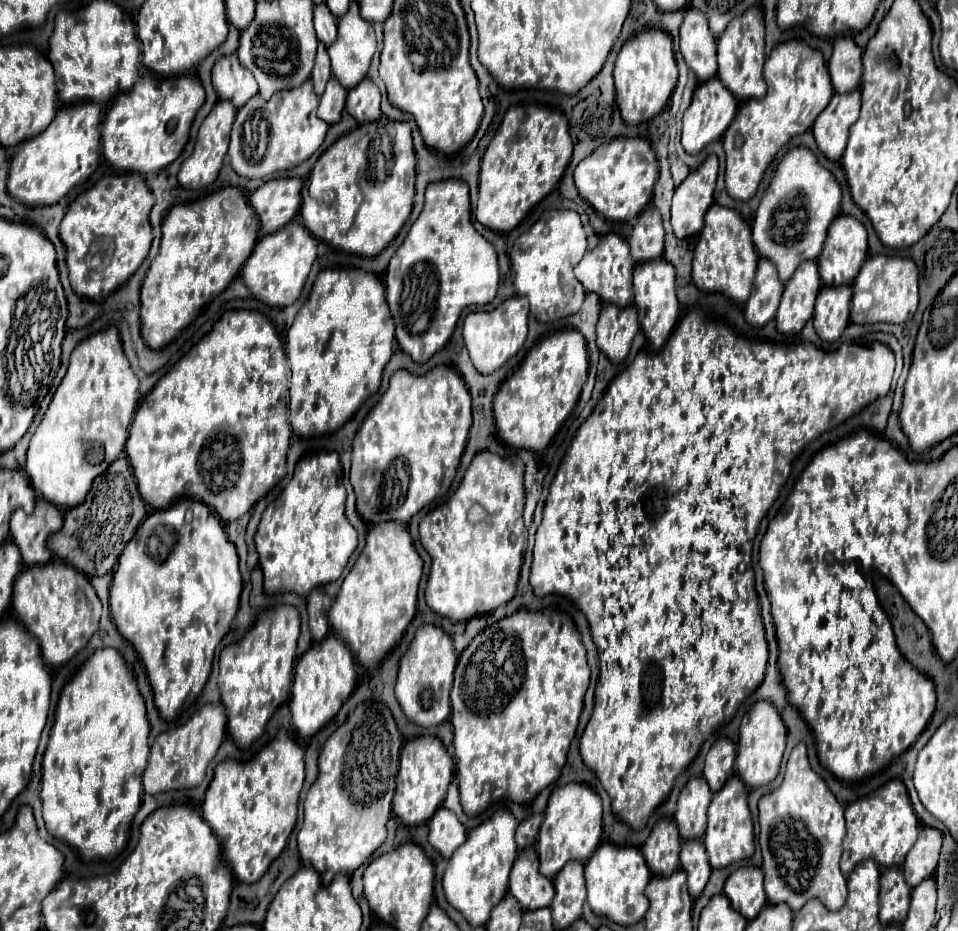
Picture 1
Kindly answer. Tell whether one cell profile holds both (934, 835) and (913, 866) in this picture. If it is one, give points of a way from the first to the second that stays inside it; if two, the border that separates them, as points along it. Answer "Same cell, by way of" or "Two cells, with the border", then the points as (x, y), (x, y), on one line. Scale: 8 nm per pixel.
Same cell, by way of (918, 864)

